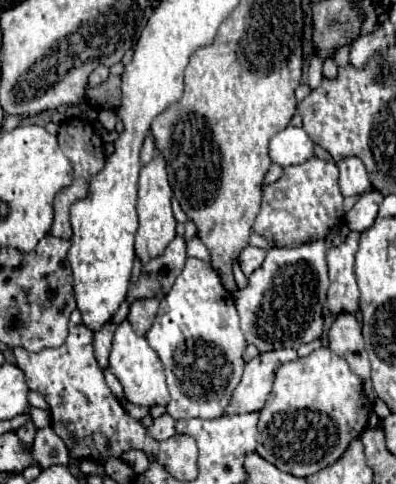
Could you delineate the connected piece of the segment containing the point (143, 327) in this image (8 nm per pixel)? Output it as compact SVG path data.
M155 298L137 300L137 302L131 304L131 310L129 310L127 320L131 322L133 330L139 336L145 336L147 330L151 328L151 324L153 324L153 320L157 316L157 308L159 308L159 300L155 300Z

